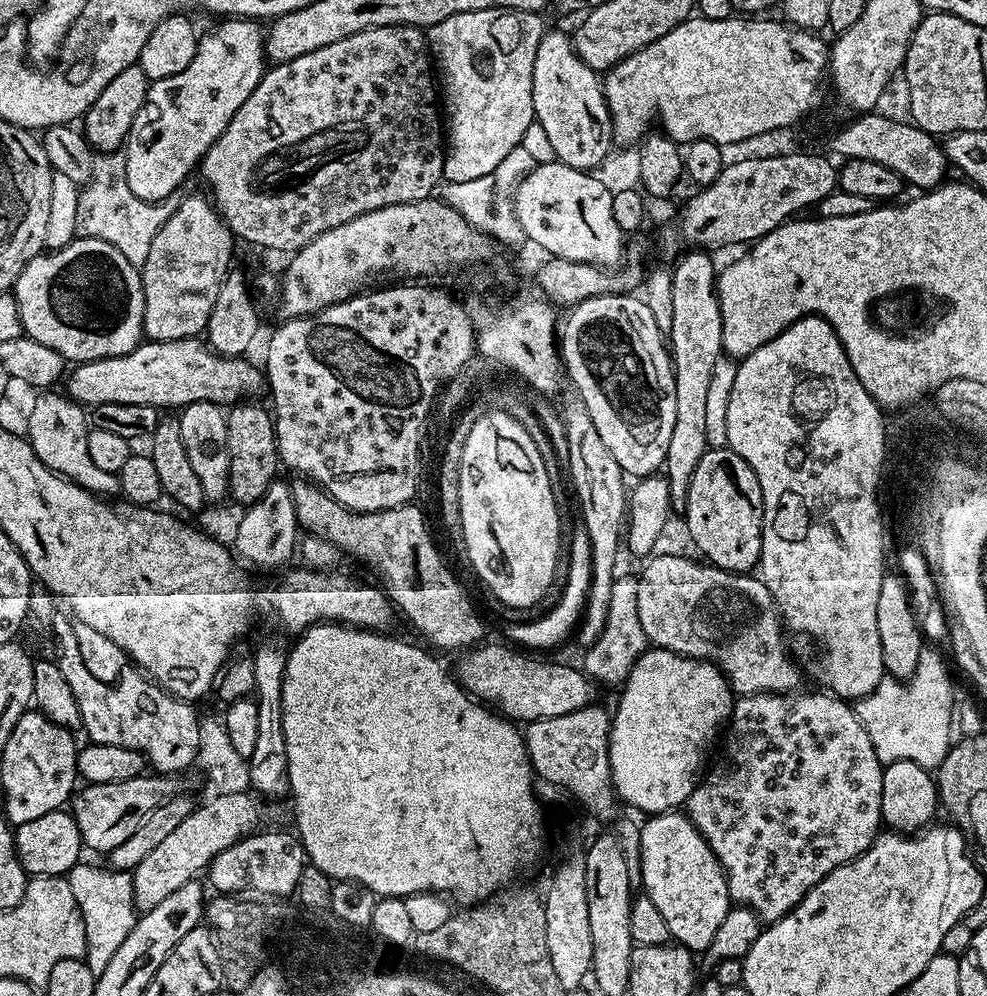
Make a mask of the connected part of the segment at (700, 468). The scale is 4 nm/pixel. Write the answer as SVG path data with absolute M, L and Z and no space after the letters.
M709 447L698 460L694 470L694 478L690 482L688 502L682 509L682 516L688 523L688 536L696 543L707 563L726 570L748 574L759 565L760 551L762 550L762 526L764 525L764 503L762 502L762 486L758 486L758 478L754 470L733 448Z

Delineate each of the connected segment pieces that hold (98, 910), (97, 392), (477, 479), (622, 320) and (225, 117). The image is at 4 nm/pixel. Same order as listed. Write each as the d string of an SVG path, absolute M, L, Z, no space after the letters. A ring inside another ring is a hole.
M81 862L72 869L68 885L70 890L74 890L74 900L78 902L78 910L84 919L86 926L86 950L82 957L84 963L90 966L90 970L96 977L102 974L102 970L106 970L106 965L110 962L110 958L114 958L114 954L118 951L118 946L122 946L126 934L130 934L130 930L134 930L136 925L136 903L134 902L134 886L132 885L131 871L117 872L111 867L95 868L92 864Z
M203 339L190 340L148 340L142 342L130 354L122 354L114 358L88 360L84 364L76 364L67 373L67 395L81 406L95 406L106 402L126 402L127 404L141 404L154 406L157 410L176 408L182 410L194 402L214 402L221 406L231 406L241 398L256 398L266 384L266 376L259 367L239 356L220 356L212 351Z
M494 412L486 413L482 418L478 418L474 426L466 434L466 442L462 450L460 459L460 532L464 536L464 548L468 551L468 560L472 563L474 571L480 575L480 580L497 596L503 603L503 607L530 607L537 605L539 599L546 592L546 588L552 580L557 579L558 565L560 563L560 544L559 544L559 512L556 509L554 494L551 490L550 478L547 477L545 463L542 462L542 455L539 454L534 441L527 434L527 430L522 427L508 413Z
M613 294L586 298L569 312L572 313L565 324L563 321L558 347L567 379L576 387L575 395L586 402L602 443L625 474L643 478L659 473L670 450L670 434L674 434L674 374L665 337L649 306L639 295Z
M228 18L217 26L213 32L208 32L199 37L196 53L190 62L190 66L186 66L186 70L182 70L182 74L174 74L170 78L162 78L161 80L151 81L148 85L148 93L146 94L146 102L142 102L142 110L138 110L138 114L134 114L134 122L130 126L130 134L122 149L122 158L126 162L126 182L130 182L130 190L134 190L134 194L144 200L160 201L167 196L179 193L181 191L180 183L187 178L188 175L197 171L198 165L204 156L210 150L210 146L218 137L224 133L226 126L234 118L234 114L238 114L238 110L242 106L242 102L246 102L246 98L250 98L250 94L258 86L258 82L264 77L266 71L266 57L264 55L264 37L265 29L259 28L257 21L252 18Z

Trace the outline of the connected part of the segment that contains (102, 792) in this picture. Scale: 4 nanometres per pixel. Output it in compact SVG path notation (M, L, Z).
M141 774L126 782L85 783L84 789L81 787L71 797L70 811L76 820L80 839L85 849L93 848L94 851L101 852L101 854L112 852L114 846L122 846L122 842L126 842L126 838L130 838L130 834L134 834L134 830L138 830L138 826L144 824L144 819L154 809L177 795L178 788L172 781L175 779L171 775L148 775Z

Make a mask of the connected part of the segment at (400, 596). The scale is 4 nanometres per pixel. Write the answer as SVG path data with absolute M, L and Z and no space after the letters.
M296 478L296 481L291 481L290 489L297 525L305 533L330 542L341 553L349 552L354 559L369 564L380 575L381 582L379 581L379 583L388 599L398 609L399 615L401 612L429 640L427 643L433 649L445 648L448 652L454 651L455 648L467 650L485 639L484 624L480 621L480 616L476 613L471 598L464 593L464 588L456 581L455 574L444 565L444 560L440 557L440 552L436 549L431 534L428 533L424 512L420 508L415 508L415 503L409 502L402 506L373 512L355 512L339 504L329 492L325 492L324 489L307 479Z

